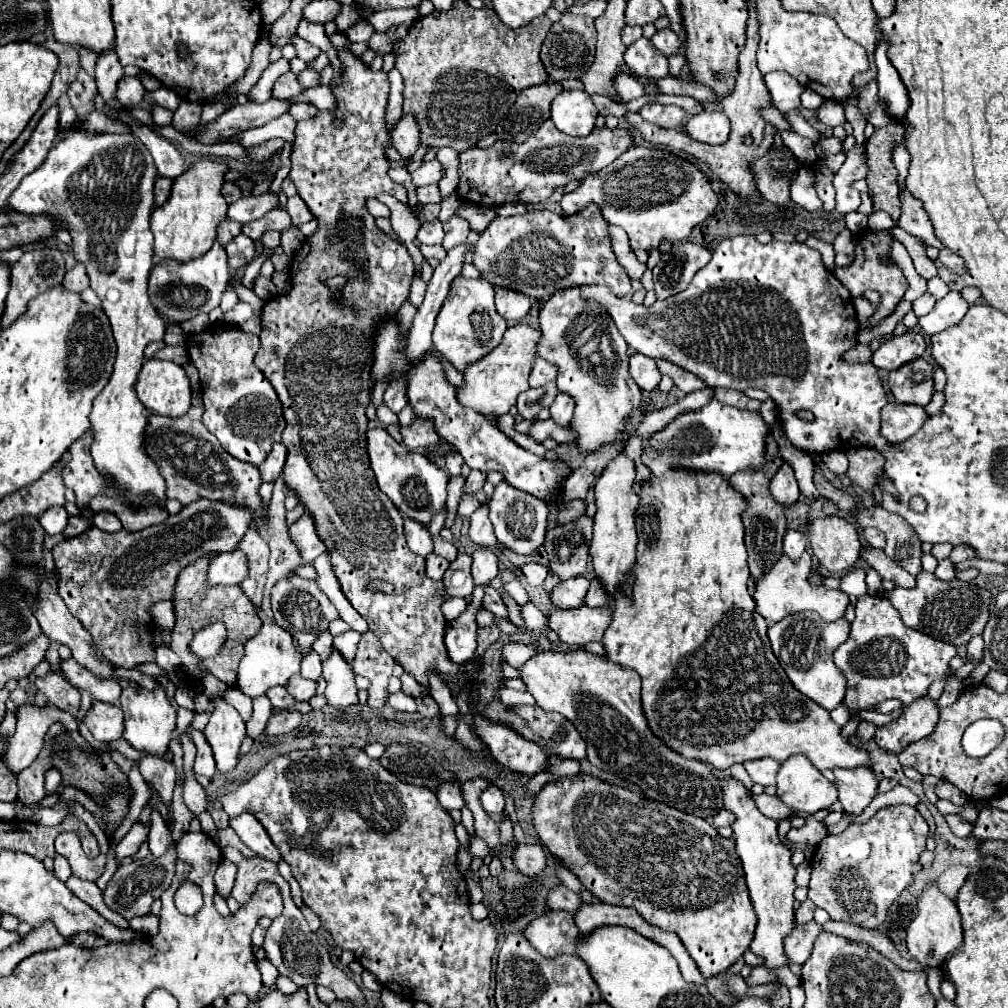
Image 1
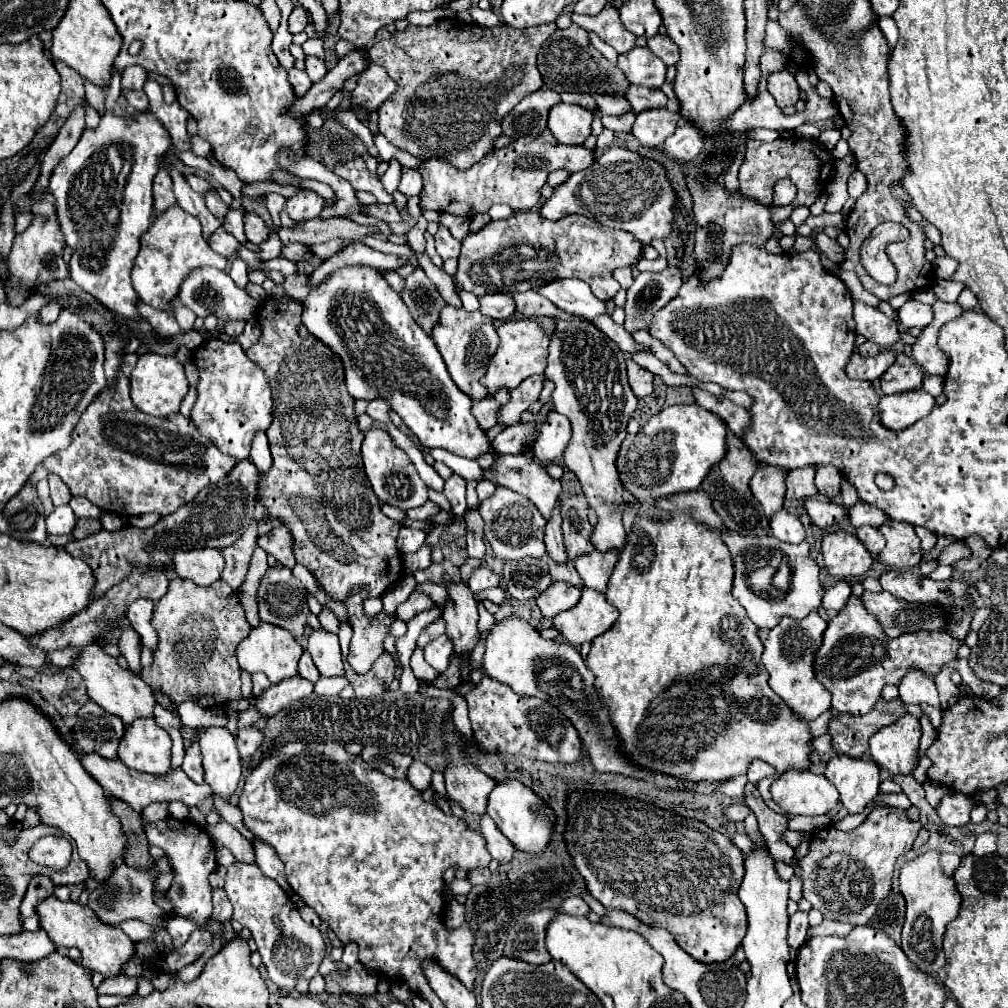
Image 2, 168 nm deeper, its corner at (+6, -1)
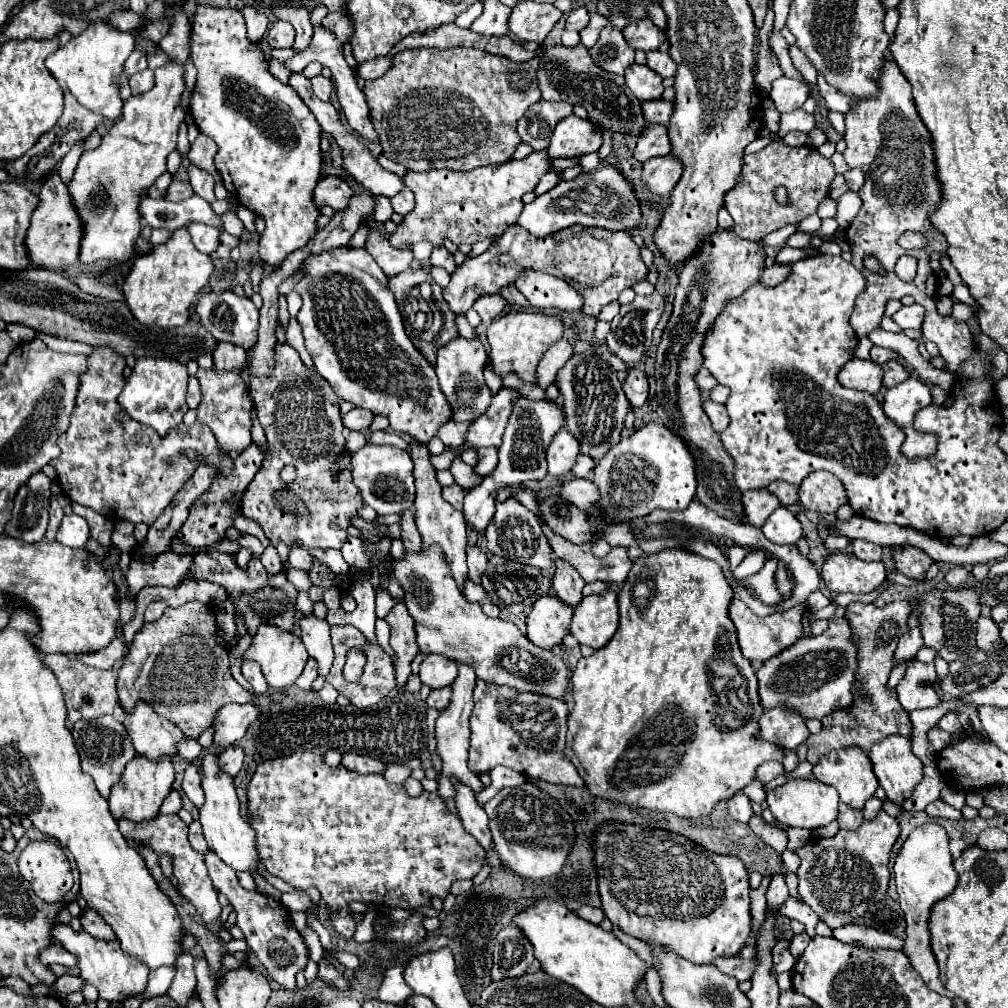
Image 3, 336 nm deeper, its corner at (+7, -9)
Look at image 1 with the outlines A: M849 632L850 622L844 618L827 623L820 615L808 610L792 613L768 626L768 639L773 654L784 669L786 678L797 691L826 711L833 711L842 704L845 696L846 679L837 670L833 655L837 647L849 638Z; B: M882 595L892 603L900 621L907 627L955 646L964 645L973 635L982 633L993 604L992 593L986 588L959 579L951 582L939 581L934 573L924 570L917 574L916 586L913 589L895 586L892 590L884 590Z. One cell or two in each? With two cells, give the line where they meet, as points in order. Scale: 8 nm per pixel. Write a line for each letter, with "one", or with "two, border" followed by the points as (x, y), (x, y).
A: one
B: one

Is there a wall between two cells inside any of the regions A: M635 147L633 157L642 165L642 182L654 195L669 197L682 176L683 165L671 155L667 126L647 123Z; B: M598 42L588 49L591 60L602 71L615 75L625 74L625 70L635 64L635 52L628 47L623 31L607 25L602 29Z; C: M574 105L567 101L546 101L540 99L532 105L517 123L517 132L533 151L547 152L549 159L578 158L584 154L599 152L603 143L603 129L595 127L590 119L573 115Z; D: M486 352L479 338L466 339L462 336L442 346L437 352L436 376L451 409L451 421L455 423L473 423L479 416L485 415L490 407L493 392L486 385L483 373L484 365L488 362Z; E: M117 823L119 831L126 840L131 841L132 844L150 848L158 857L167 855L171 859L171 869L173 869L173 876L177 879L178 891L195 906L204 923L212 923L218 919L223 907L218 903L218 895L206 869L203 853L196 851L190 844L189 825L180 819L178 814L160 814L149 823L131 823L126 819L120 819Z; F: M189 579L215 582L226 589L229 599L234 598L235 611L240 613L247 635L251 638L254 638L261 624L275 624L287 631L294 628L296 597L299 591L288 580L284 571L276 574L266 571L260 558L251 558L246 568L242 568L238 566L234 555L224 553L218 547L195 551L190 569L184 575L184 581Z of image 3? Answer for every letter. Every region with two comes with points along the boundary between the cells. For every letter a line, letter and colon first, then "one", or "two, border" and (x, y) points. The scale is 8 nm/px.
A: two, border (670, 155), (653, 157), (641, 163)
B: one
C: two, border (572, 115), (570, 114), (563, 118), (554, 127), (545, 150)
D: one
E: one
F: one

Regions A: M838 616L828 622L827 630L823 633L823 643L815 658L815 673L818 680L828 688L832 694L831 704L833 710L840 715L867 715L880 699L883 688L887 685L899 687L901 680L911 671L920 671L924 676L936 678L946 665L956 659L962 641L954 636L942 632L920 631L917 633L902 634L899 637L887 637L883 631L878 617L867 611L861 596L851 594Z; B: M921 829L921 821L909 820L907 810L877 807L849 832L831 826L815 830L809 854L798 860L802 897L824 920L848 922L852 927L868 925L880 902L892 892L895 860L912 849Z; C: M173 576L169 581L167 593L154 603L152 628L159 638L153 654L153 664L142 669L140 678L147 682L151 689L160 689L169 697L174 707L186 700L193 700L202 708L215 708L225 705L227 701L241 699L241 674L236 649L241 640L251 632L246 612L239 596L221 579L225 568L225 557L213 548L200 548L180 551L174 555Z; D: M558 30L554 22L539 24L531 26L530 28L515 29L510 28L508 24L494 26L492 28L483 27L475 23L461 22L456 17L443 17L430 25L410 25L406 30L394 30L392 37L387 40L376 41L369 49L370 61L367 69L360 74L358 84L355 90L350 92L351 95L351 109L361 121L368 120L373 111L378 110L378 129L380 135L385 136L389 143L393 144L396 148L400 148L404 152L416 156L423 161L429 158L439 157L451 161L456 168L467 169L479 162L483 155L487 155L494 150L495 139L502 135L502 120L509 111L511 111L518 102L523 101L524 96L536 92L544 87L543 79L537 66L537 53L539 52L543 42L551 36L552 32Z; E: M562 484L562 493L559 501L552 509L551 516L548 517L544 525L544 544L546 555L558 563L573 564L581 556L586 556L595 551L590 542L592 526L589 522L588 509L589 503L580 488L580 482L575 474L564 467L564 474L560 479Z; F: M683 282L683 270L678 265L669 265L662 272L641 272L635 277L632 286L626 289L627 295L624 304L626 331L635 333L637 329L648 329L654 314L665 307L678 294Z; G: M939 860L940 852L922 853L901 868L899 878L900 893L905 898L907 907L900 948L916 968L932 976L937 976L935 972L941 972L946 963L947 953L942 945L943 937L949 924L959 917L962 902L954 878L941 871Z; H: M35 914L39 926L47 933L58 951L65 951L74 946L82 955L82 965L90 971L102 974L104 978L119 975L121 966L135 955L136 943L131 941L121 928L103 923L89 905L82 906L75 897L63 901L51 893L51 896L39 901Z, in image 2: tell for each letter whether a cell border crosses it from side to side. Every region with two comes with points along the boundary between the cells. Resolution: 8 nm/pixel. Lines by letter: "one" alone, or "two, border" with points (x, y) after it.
A: one
B: one
C: two, border (173, 575), (190, 578), (197, 585), (204, 587), (217, 580), (221, 581)
D: two, border (369, 62), (379, 64), (394, 81), (395, 85), (395, 90), (380, 104), (378, 109)
E: two, border (559, 500), (563, 551), (569, 563)
F: one
G: one
H: one

